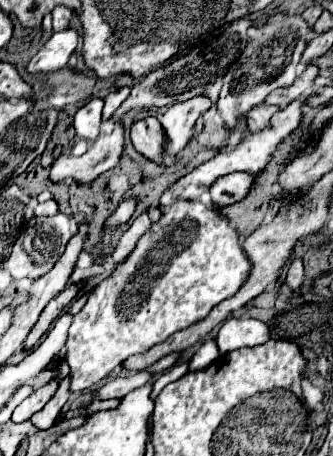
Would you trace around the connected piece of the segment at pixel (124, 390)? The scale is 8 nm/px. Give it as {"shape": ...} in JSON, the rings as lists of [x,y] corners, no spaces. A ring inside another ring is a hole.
{"shape":[[[130,372],[130,374],[118,374],[116,378],[108,380],[102,388],[98,388],[98,398],[108,400],[108,398],[124,398],[130,390],[136,390],[138,386],[144,386],[146,382],[154,382],[152,372]]]}

